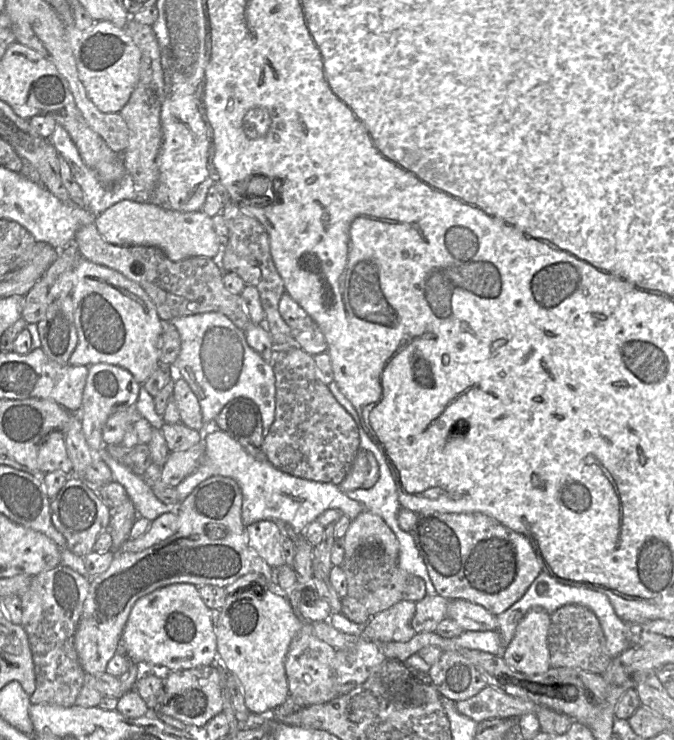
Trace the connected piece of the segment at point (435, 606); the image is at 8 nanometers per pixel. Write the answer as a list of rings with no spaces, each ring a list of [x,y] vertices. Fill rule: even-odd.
[[[426,596],[416,602],[412,626],[416,633],[435,632],[437,625],[447,618],[448,599],[440,596]]]

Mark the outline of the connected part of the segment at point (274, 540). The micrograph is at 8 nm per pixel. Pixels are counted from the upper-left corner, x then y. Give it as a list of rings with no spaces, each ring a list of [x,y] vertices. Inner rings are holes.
[[[260,520],[247,526],[249,545],[273,569],[285,564],[282,531],[271,520]]]

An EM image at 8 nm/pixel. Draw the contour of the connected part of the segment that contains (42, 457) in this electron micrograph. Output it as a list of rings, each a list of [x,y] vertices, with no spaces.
[[[53,431],[45,438],[38,451],[37,464],[40,475],[57,470],[72,474],[72,462],[62,432]]]

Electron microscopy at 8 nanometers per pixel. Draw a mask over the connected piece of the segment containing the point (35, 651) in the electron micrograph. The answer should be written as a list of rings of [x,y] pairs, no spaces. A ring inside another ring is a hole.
[[[62,564],[32,577],[29,589],[20,597],[21,626],[27,633],[35,666],[36,689],[31,704],[70,707],[84,686],[86,672],[74,646],[74,635],[89,590],[90,579]]]

